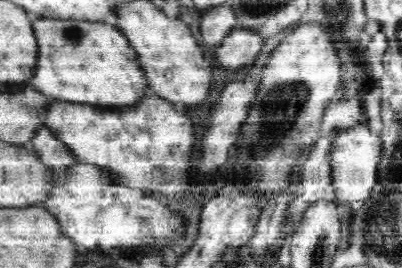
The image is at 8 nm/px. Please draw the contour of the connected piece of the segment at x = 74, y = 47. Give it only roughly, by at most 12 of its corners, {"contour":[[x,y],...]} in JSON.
{"contour":[[41,19],[41,93],[135,107],[149,89],[113,25]]}

